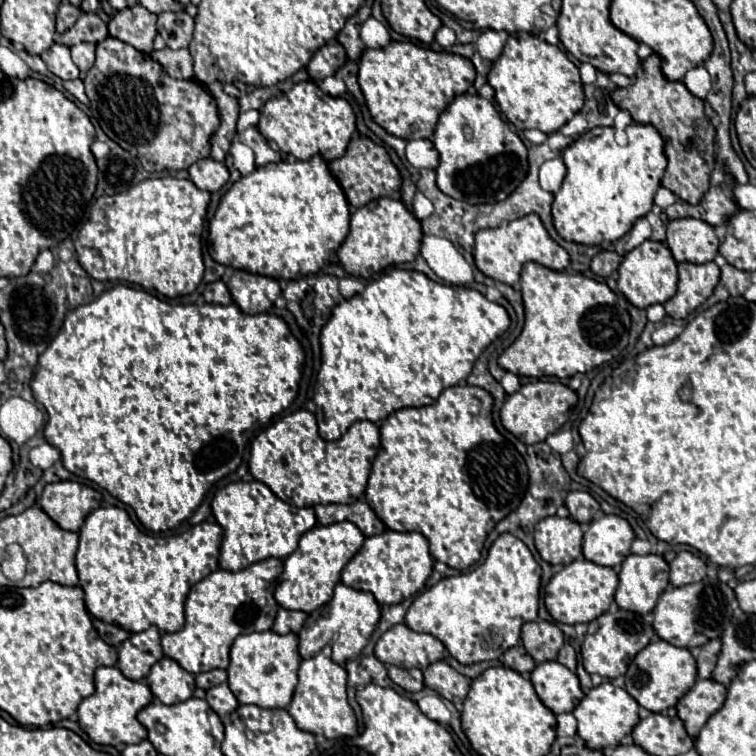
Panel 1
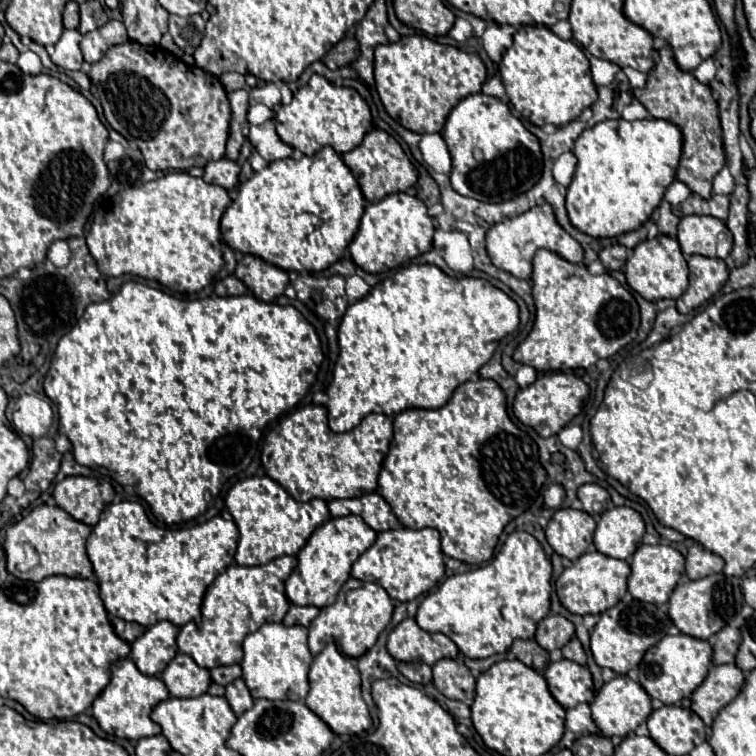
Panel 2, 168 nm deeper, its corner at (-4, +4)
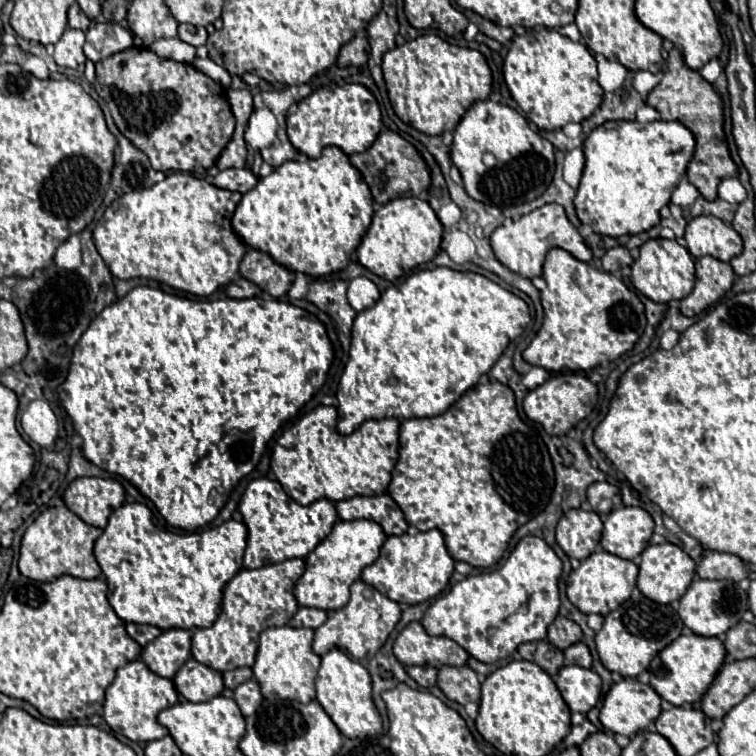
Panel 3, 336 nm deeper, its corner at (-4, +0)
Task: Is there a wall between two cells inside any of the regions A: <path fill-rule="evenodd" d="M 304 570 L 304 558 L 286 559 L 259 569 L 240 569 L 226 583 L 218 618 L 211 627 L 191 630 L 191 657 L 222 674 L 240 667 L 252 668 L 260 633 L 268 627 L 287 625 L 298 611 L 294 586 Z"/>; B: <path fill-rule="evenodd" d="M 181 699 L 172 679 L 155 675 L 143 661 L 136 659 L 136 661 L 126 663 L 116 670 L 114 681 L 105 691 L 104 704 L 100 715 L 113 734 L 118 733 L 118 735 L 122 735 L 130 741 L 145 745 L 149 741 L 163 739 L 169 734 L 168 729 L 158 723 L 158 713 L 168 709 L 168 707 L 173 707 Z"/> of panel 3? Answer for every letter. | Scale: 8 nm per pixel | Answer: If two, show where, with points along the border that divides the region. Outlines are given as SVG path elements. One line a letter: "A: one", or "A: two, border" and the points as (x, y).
A: one
B: one

